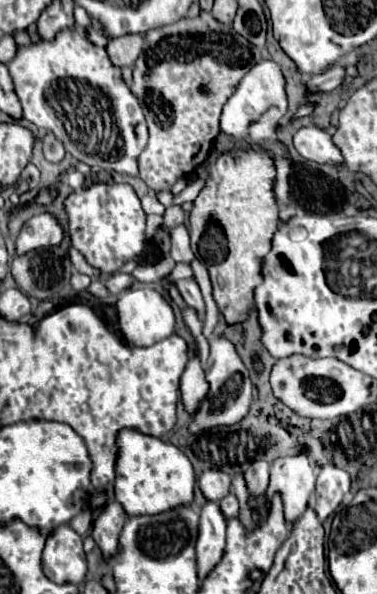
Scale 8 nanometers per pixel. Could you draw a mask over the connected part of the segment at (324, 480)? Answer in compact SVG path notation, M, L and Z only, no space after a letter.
M323 466L315 486L315 512L319 520L325 520L339 504L343 494L351 488L351 476L337 466Z

